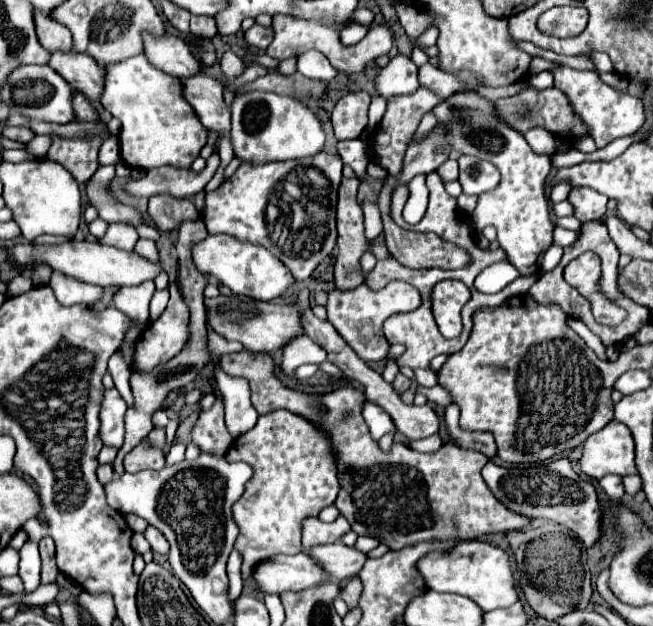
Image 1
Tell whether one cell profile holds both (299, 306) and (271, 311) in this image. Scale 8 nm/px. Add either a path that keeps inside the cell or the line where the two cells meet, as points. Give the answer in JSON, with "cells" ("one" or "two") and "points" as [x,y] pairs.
{"cells":"one","points":[[285,309]]}

